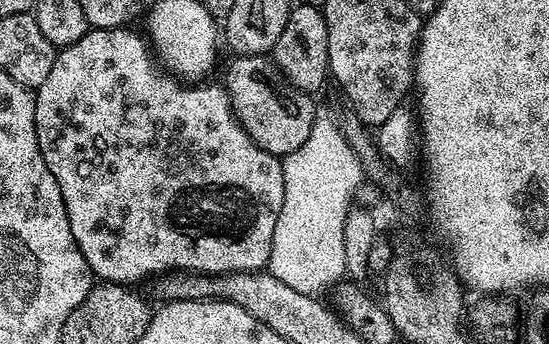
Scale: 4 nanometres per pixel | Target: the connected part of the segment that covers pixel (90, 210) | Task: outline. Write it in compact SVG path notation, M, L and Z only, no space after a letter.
M122 26L87 30L81 41L62 48L56 54L49 77L45 77L45 81L41 81L34 92L39 148L45 157L45 165L49 165L49 173L53 173L53 177L57 177L57 185L61 185L61 197L69 213L69 229L73 229L73 237L91 267L92 276L109 283L135 285L138 279L155 275L158 271L225 275L229 271L264 270L271 252L273 229L281 213L281 201L285 197L285 177L280 156L261 149L249 137L249 133L245 133L235 118L226 86L219 84L218 87L215 83L207 82L202 85L184 85L157 66L152 48L140 32L139 36L137 32L127 30L131 29Z

